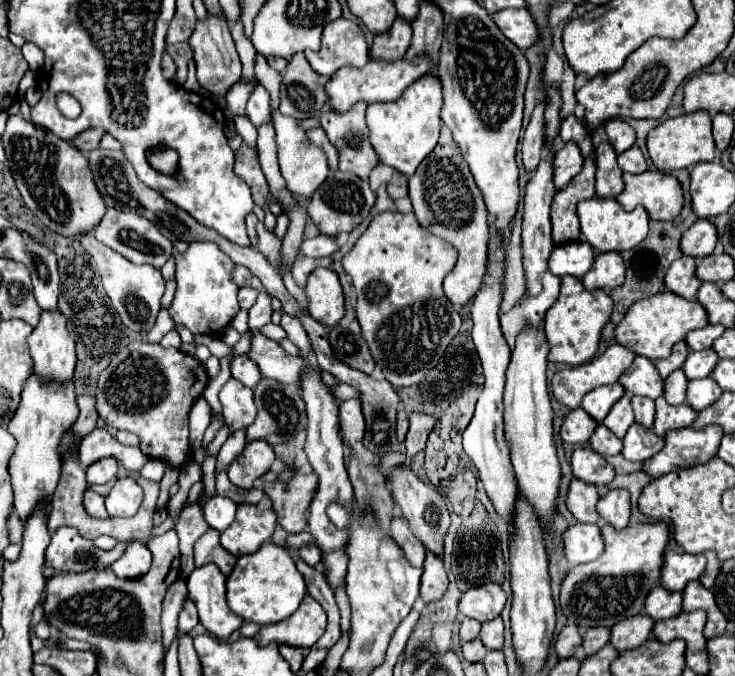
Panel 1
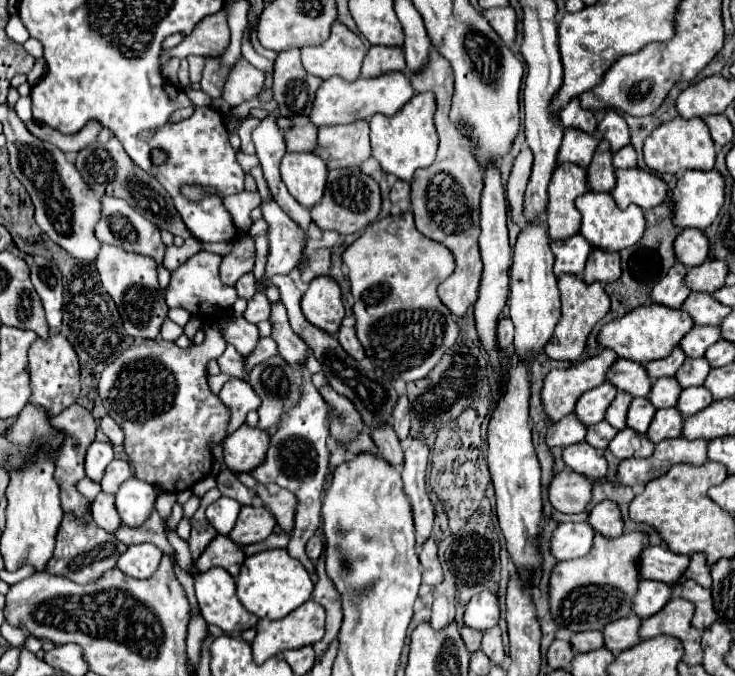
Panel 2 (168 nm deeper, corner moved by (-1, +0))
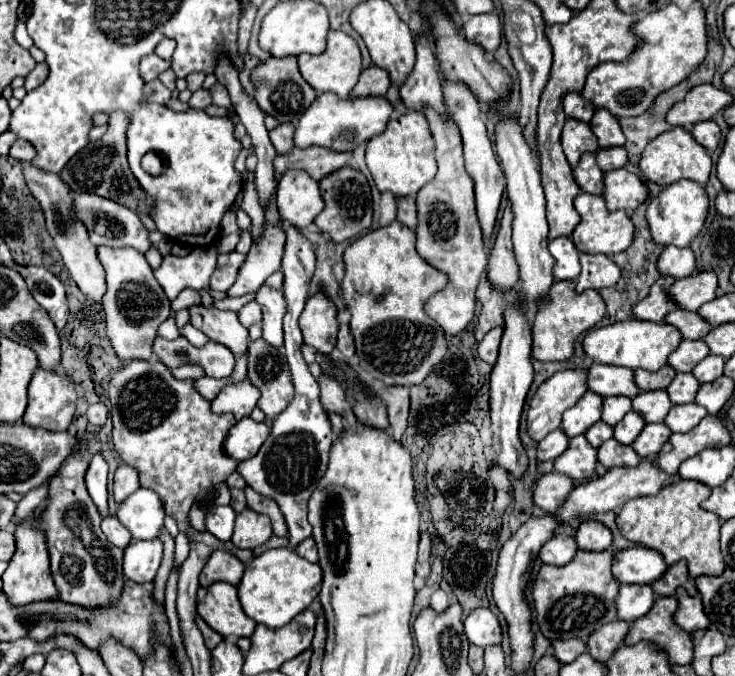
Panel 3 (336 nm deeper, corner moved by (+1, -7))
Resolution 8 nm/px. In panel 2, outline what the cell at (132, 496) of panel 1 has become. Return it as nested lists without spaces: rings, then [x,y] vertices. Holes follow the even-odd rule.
[[[130,477],[124,481],[116,493],[116,509],[124,525],[140,525],[152,511],[156,501],[154,487],[146,481]]]

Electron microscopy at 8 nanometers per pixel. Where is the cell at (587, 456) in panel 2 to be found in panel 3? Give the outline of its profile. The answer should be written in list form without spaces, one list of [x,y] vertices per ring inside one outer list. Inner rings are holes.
[[[586,436],[570,438],[568,448],[554,460],[554,470],[570,476],[576,482],[586,482],[594,476],[596,450],[588,444]]]

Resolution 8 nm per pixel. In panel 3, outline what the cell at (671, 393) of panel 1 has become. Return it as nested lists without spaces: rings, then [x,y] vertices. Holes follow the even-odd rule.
[[[652,390],[652,392],[640,392],[632,398],[634,412],[638,412],[646,422],[664,422],[668,410],[672,408],[672,402],[668,400],[666,390]]]

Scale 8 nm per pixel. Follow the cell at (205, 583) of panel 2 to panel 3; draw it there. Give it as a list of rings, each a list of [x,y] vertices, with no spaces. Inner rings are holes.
[[[216,582],[208,588],[198,588],[198,616],[224,638],[252,636],[256,622],[248,618],[238,602],[236,588],[228,582]]]

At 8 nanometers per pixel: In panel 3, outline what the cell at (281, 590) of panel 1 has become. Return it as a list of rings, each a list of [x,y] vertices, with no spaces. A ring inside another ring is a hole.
[[[276,548],[276,550],[266,550],[264,554],[252,558],[238,586],[238,598],[242,610],[252,620],[256,620],[258,624],[266,624],[270,628],[280,628],[312,604],[312,600],[318,596],[316,586],[320,582],[322,582],[320,564],[304,560],[294,550]]]

